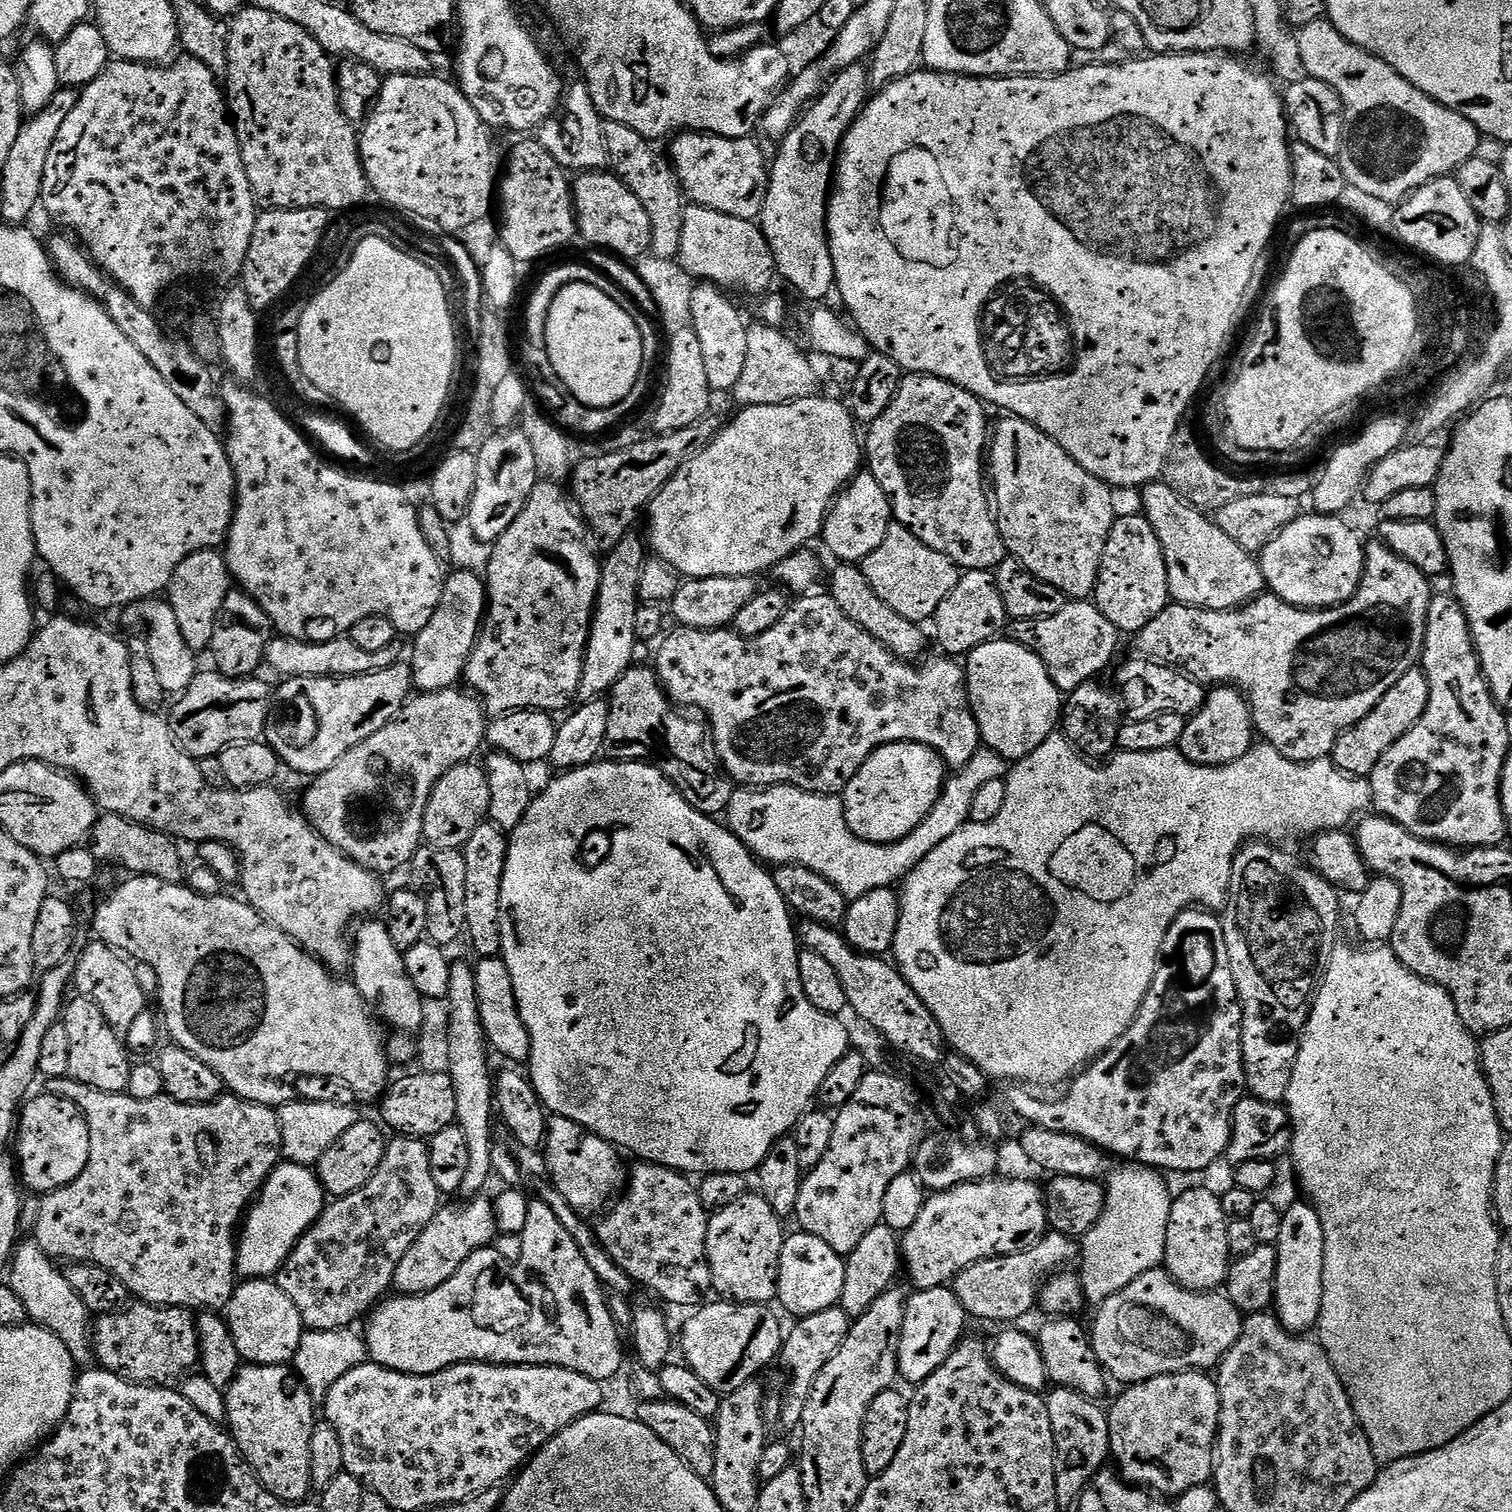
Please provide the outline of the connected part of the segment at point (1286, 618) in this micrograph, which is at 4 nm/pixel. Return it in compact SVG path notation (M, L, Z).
M1387 543L1368 544L1364 553L1364 575L1360 577L1360 584L1356 592L1345 604L1337 604L1330 608L1309 610L1296 608L1293 604L1287 604L1275 594L1261 594L1255 600L1226 612L1209 612L1203 608L1190 608L1186 604L1169 603L1167 608L1158 614L1135 637L1136 648L1141 657L1151 658L1157 662L1171 661L1179 666L1189 676L1208 686L1222 686L1228 683L1246 693L1246 699L1252 709L1255 729L1264 735L1263 739L1272 747L1277 748L1287 760L1294 760L1297 764L1306 764L1313 760L1325 759L1333 751L1341 736L1349 730L1355 729L1361 720L1364 720L1374 707L1383 699L1392 687L1396 686L1407 674L1421 663L1425 655L1425 636L1427 634L1427 620L1430 617L1430 609L1433 607L1434 592L1428 583L1429 577L1420 571L1413 561L1404 559L1399 552L1392 551Z

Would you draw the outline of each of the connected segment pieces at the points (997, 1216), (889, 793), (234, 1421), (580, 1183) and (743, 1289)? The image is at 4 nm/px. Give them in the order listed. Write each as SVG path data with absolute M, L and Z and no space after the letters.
M989 1178L965 1184L951 1197L953 1200L949 1204L941 1208L925 1207L917 1213L911 1228L902 1236L902 1260L905 1265L908 1263L908 1272L917 1289L943 1288L955 1281L964 1269L980 1260L991 1260L994 1256L1015 1256L1018 1252L1037 1247L1045 1239L1050 1225L1046 1196L1041 1185L1039 1188L1032 1180L1016 1180L1011 1184L1008 1180L1000 1179Z
M884 744L870 754L870 758L856 771L855 778L844 789L842 793L844 817L853 834L867 844L895 845L931 814L936 800L944 791L945 781L946 765L940 759L939 753L927 744Z
M283 1364L244 1366L236 1383L227 1389L226 1399L226 1424L244 1463L279 1500L307 1501L308 1491L314 1488L312 1435L318 1427L318 1404L304 1381Z
M565 1116L555 1117L554 1134L546 1140L547 1152L551 1185L561 1192L569 1206L579 1214L603 1213L613 1203L612 1195L620 1187L620 1191L625 1187L626 1168L624 1172L624 1164L620 1161L621 1153L616 1145L597 1136L595 1132L589 1132L581 1124L567 1120Z
M720 1211L708 1222L708 1261L712 1267L712 1283L721 1297L741 1305L768 1304L778 1296L780 1282L780 1255L784 1249L786 1231L781 1213L773 1216L723 1216Z

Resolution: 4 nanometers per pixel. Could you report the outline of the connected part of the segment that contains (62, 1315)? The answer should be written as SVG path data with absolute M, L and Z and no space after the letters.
M29 1242L24 1249L21 1247L15 1253L14 1263L10 1268L10 1286L18 1298L22 1298L22 1306L26 1306L28 1318L31 1323L52 1332L61 1342L72 1351L73 1361L89 1359L90 1356L90 1328L88 1332L88 1320L90 1313L78 1298L78 1294L70 1286L67 1275L60 1272L51 1256L40 1249L40 1245Z

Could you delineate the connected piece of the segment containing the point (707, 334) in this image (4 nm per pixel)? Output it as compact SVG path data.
M700 286L695 289L694 301L690 306L690 327L702 344L710 388L731 390L742 378L742 370L746 370L746 340L750 324L748 320L744 321L744 316L736 309L735 302L723 296L723 291L707 292L704 288L707 287Z

